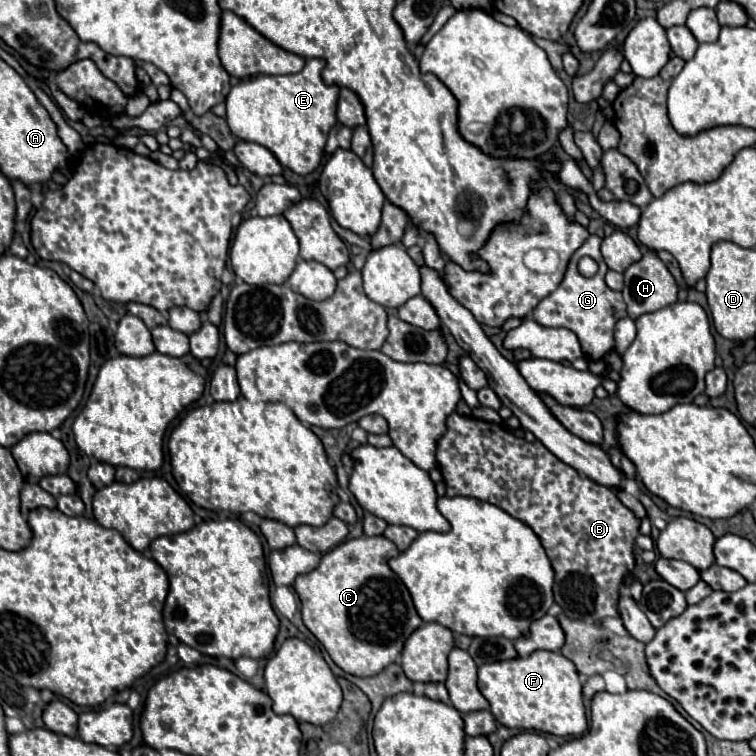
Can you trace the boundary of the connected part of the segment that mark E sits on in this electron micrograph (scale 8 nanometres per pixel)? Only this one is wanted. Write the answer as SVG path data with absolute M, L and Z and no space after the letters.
M308 59L306 67L300 73L278 77L258 75L234 85L226 97L226 121L230 119L230 131L242 141L252 141L270 149L282 167L288 167L298 175L312 173L320 165L326 137L336 125L336 99L340 91L336 85L326 85L322 81L320 73L324 69L324 63L324 59Z

